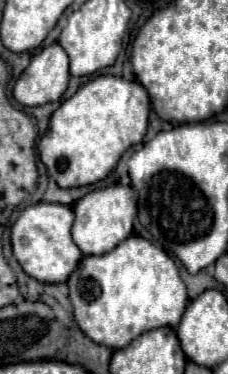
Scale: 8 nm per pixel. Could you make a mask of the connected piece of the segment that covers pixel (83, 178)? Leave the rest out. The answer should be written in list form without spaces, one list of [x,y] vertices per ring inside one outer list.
[[[97,76],[53,112],[49,132],[39,140],[39,158],[61,188],[99,182],[117,166],[129,146],[143,140],[149,110],[149,96],[139,82],[129,82],[119,76]]]

